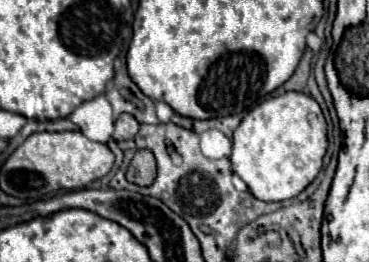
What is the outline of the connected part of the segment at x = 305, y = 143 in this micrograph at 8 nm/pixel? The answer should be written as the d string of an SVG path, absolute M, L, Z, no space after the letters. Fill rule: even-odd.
M286 92L260 102L244 116L232 140L232 170L264 202L282 202L298 196L318 176L328 146L322 108L304 92Z

